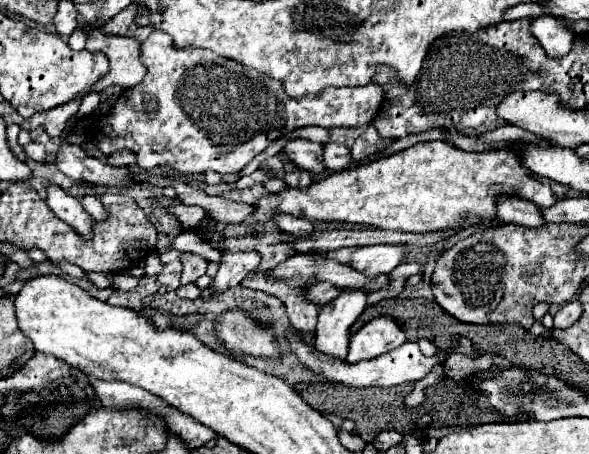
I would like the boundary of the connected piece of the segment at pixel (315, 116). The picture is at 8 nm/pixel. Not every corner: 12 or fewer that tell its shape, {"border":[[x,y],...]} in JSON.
{"border":[[142,43],[148,69],[88,117],[104,155],[238,173],[304,125],[362,127],[376,83],[290,99],[214,51]]}

